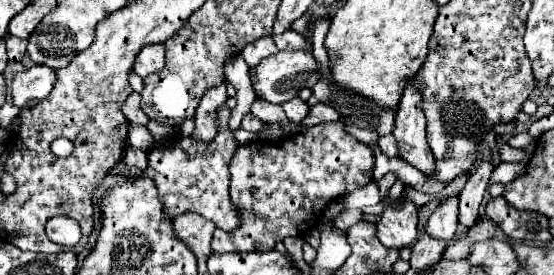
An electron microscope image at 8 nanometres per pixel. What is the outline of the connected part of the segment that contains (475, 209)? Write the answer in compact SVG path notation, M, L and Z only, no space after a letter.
M484 161L480 163L474 173L470 175L466 187L460 191L458 199L460 199L460 213L458 213L458 223L464 227L464 231L470 231L474 225L480 223L482 215L480 215L480 205L488 187L488 179L492 175L494 165Z

